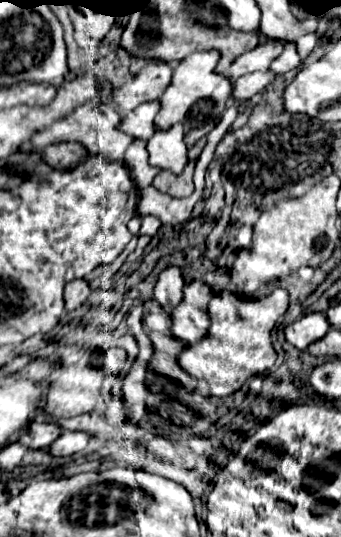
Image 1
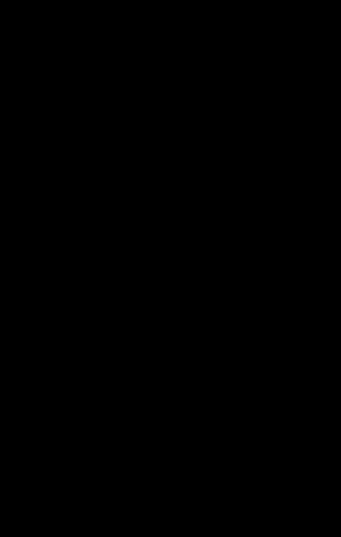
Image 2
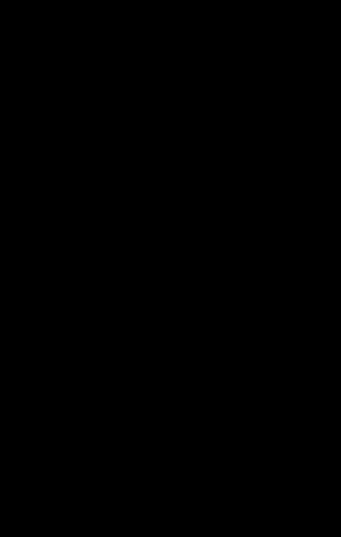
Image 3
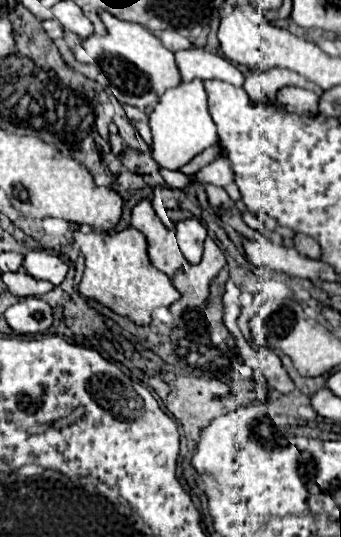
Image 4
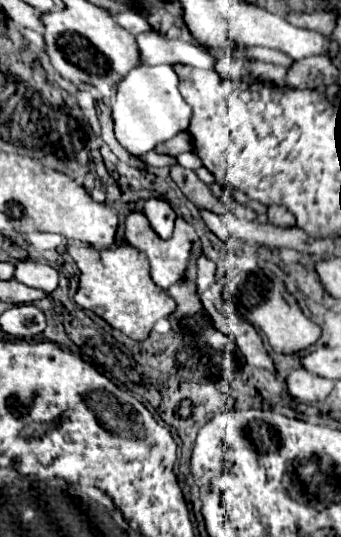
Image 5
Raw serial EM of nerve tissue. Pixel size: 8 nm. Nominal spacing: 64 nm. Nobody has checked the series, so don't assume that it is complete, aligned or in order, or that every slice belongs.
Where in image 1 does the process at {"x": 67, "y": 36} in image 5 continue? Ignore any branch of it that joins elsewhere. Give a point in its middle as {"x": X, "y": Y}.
{"x": 198, "y": 96}

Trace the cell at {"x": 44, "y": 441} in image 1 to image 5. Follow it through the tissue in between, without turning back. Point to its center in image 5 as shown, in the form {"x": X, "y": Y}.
{"x": 333, "y": 364}

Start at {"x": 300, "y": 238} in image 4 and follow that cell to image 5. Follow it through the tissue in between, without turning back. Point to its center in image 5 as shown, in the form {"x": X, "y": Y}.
{"x": 278, "y": 215}

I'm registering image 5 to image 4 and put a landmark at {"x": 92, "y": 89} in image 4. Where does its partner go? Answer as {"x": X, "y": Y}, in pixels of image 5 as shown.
{"x": 83, "y": 107}

